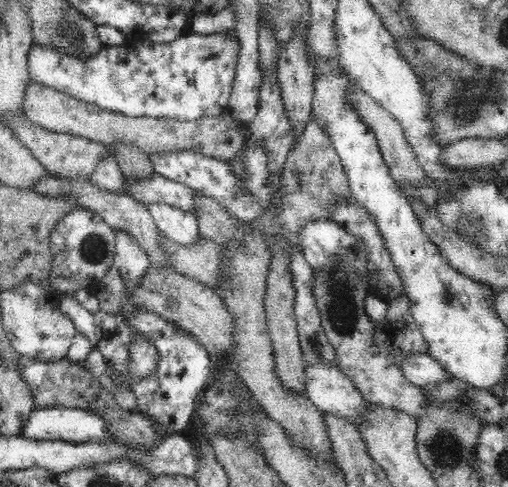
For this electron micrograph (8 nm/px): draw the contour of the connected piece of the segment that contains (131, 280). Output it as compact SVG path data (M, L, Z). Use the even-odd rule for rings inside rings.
M116 231L113 266L122 276L125 287L138 285L148 271L148 254L127 231Z

